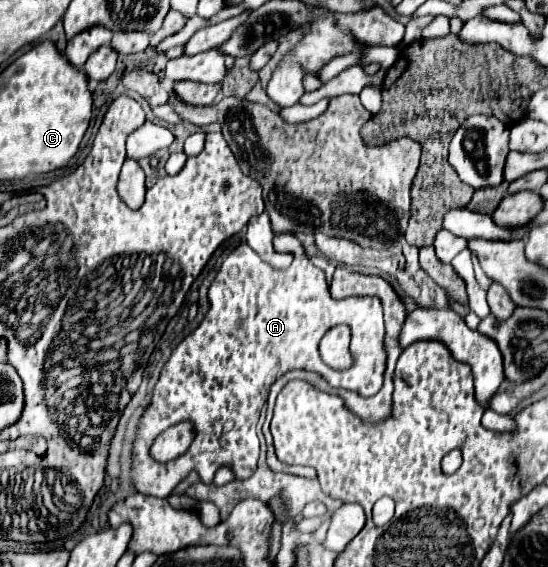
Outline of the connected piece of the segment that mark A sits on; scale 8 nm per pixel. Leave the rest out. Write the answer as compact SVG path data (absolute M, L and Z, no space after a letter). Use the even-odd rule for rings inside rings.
M294 232L274 234L274 246L294 252L290 268L268 266L248 244L234 248L222 262L208 290L208 314L202 324L176 346L163 367L154 386L152 402L142 416L134 448L134 482L138 492L166 498L172 488L194 470L192 464L196 464L196 472L204 484L214 482L214 474L222 464L232 464L236 478L248 478L254 472L260 452L256 436L260 410L270 386L290 370L316 372L334 388L350 388L356 392L380 390L386 366L380 300L376 300L376 296L332 298L324 270L310 262L310 256ZM336 324L348 324L351 330L349 348L355 362L348 370L326 368L318 354L320 338ZM178 422L194 424L196 436L192 444L182 456L164 464L156 462L150 456L152 442L160 432Z

